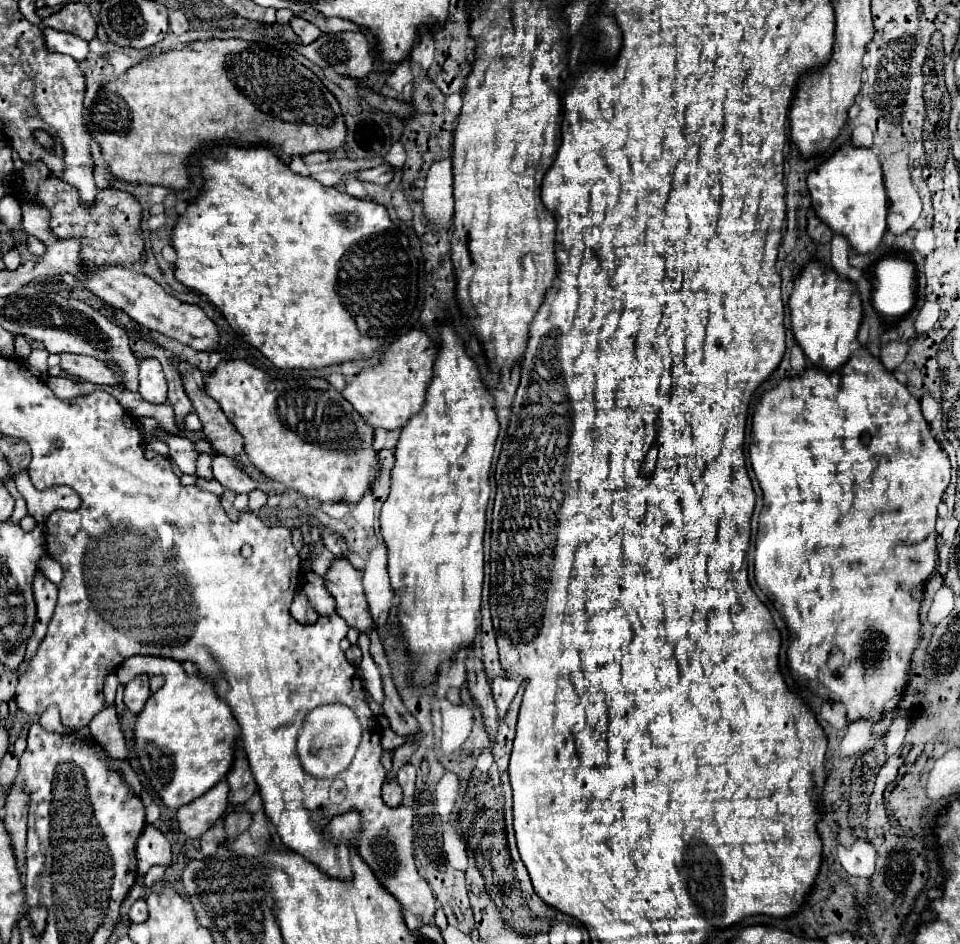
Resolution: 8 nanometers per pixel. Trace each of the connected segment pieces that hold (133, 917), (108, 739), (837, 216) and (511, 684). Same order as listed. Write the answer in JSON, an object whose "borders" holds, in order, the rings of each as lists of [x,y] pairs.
{"borders":[[[[137,899],[129,909],[129,921],[131,923],[143,923],[143,921],[147,921],[147,917],[149,917],[149,911],[147,911],[145,899]]],[[[105,707],[99,715],[95,715],[95,719],[89,723],[89,731],[93,739],[105,747],[111,759],[129,761],[129,751],[125,745],[125,737],[119,729],[115,707]]],[[[851,141],[843,143],[825,163],[813,169],[807,177],[813,209],[835,233],[847,237],[857,253],[871,253],[883,239],[887,229],[887,195],[883,191],[883,173],[879,157]]],[[[509,675],[495,677],[491,681],[491,687],[493,687],[493,697],[495,697],[495,703],[499,709],[499,717],[503,717],[507,713],[509,703],[515,697],[515,693],[519,691],[519,681],[515,677],[509,677]]]]}

